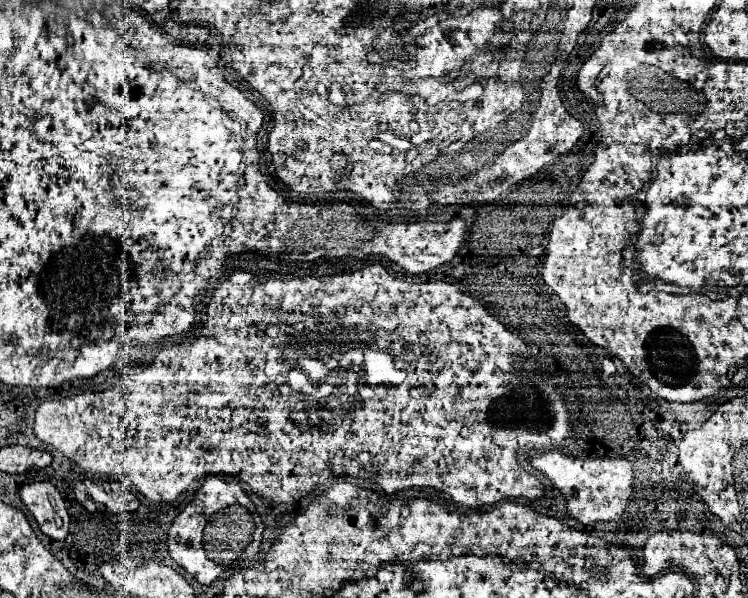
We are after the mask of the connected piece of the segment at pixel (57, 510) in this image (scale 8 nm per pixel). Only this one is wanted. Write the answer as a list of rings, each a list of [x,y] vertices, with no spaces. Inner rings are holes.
[[[30,482],[22,488],[20,496],[46,536],[52,540],[68,536],[70,514],[60,492],[50,482]]]

